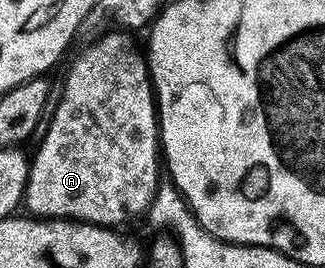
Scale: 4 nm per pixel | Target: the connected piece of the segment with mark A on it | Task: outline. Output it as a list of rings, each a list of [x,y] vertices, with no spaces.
[[[107,31],[91,44],[85,44],[62,79],[63,89],[49,130],[38,143],[40,149],[31,158],[23,208],[37,219],[84,221],[88,225],[120,227],[131,217],[143,218],[152,207],[156,188],[162,180],[160,122],[148,76],[145,54],[136,50],[129,34]]]

